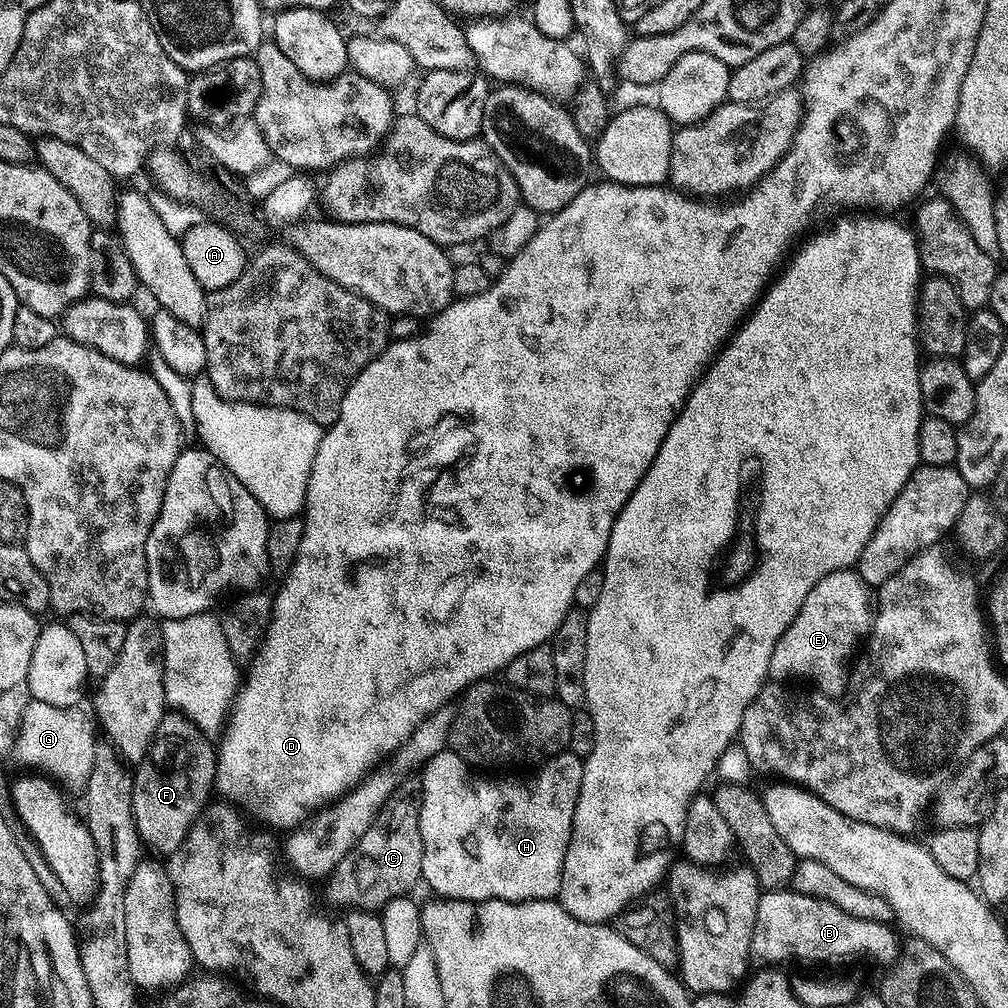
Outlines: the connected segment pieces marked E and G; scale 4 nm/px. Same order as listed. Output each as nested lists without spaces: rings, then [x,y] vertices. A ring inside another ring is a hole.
[[[843,568],[826,574],[826,578],[822,578],[822,582],[818,582],[818,586],[814,586],[814,590],[810,590],[810,594],[806,594],[806,602],[802,602],[802,610],[798,610],[794,622],[790,622],[790,626],[786,626],[786,634],[782,634],[782,638],[778,638],[778,642],[774,646],[774,654],[770,654],[768,680],[772,682],[809,680],[812,683],[809,685],[815,691],[823,692],[824,695],[833,698],[843,696],[848,686],[850,661],[853,659],[858,645],[867,637],[868,630],[872,627],[873,615],[874,604],[870,599],[870,588],[864,583],[859,572]]]
[[[32,700],[26,706],[26,714],[20,723],[14,756],[26,764],[38,764],[49,768],[49,770],[44,770],[49,773],[57,772],[58,775],[65,776],[68,780],[77,780],[77,782],[87,780],[92,772],[98,732],[89,713],[87,716],[82,709],[83,707],[80,706],[75,708],[46,706],[46,702]]]

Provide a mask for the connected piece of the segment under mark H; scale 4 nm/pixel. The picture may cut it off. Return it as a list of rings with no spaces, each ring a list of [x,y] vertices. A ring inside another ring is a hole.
[[[445,750],[434,754],[428,763],[423,765],[424,772],[424,801],[419,801],[420,829],[422,830],[422,870],[420,875],[423,883],[433,888],[437,897],[445,900],[550,900],[560,895],[562,882],[562,866],[566,858],[566,850],[572,833],[574,810],[578,802],[578,794],[582,790],[582,774],[584,773],[584,760],[570,751],[562,751],[552,756],[547,762],[535,769],[533,776],[525,780],[487,780],[487,775],[481,774],[473,765],[467,764],[457,752]]]

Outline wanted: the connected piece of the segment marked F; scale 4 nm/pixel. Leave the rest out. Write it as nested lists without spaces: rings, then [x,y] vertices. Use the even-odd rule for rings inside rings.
[[[166,714],[162,722],[158,722],[158,730],[154,734],[148,754],[140,761],[134,772],[132,782],[132,817],[136,823],[136,833],[140,836],[141,845],[152,852],[157,852],[161,858],[171,856],[186,838],[194,823],[204,811],[213,795],[216,782],[217,749],[212,749],[209,737],[197,724],[185,719],[179,714]]]

